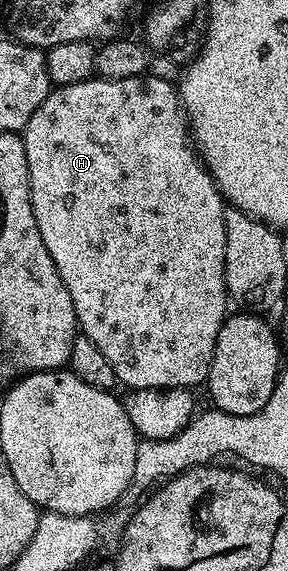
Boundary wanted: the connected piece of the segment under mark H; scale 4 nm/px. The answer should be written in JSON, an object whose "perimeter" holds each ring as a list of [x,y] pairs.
{"perimeter":[[[94,76],[85,82],[59,86],[50,89],[49,94],[35,108],[31,120],[27,120],[23,131],[27,172],[29,173],[29,191],[31,204],[35,212],[35,224],[39,224],[39,236],[55,260],[55,268],[71,292],[71,304],[75,304],[75,316],[80,333],[111,364],[118,383],[129,390],[179,390],[197,388],[209,377],[211,360],[217,343],[217,333],[226,320],[227,295],[225,293],[225,249],[227,232],[225,231],[225,211],[227,203],[217,191],[213,175],[202,162],[192,141],[189,120],[181,107],[181,96],[176,85],[165,78],[102,78]]]}

